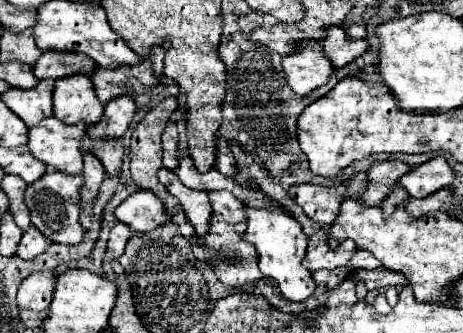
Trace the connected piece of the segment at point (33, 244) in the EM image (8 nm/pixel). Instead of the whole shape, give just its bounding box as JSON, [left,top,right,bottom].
[18,226,50,260]

